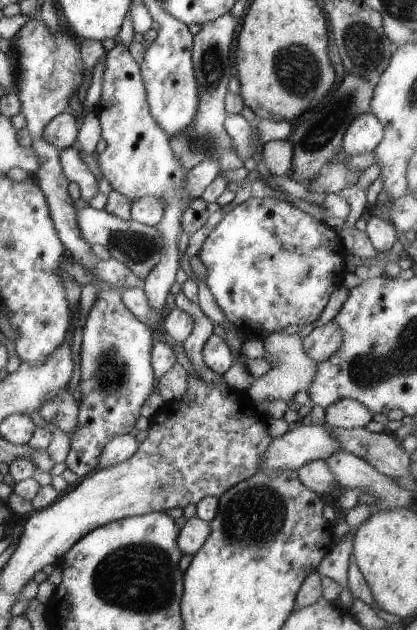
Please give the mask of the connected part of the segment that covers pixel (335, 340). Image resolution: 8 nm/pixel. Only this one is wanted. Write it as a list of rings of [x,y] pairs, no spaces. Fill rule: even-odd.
[[[333,320],[313,328],[301,339],[303,352],[317,363],[329,358],[339,348],[339,344],[341,344],[341,330],[333,324]]]

